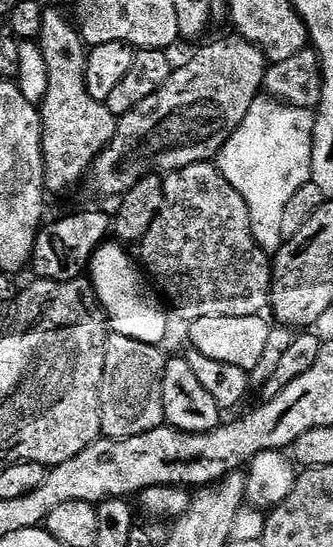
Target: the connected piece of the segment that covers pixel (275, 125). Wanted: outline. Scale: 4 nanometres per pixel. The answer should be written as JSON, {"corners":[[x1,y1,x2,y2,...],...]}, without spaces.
{"corners":[[263,96,249,108,237,132,219,149,219,171,245,200,251,213,251,231,262,250,277,252,283,247,281,218,285,206,294,193,311,180,316,123,312,111,286,106,284,102]]}

